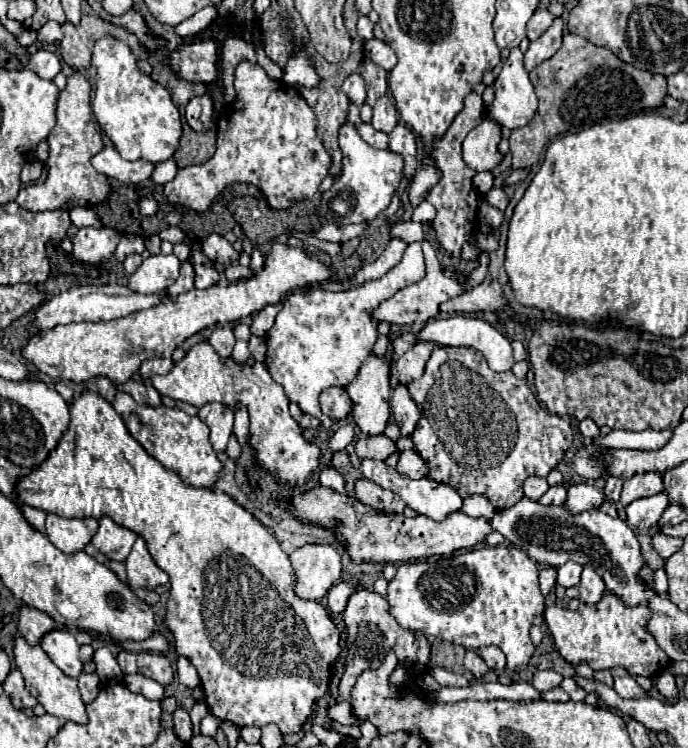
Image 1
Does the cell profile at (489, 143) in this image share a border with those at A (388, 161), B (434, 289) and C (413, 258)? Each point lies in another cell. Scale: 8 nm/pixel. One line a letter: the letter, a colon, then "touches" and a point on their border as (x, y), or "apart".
A: apart
B: apart
C: apart

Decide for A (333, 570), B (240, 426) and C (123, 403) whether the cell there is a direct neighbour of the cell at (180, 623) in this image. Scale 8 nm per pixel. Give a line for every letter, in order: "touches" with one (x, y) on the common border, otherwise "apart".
A: touches (296, 581)
B: apart
C: touches (152, 455)

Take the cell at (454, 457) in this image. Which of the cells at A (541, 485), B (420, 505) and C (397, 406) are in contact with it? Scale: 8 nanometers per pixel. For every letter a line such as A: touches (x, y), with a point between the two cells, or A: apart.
A: touches (529, 477)
B: touches (447, 485)
C: touches (416, 406)

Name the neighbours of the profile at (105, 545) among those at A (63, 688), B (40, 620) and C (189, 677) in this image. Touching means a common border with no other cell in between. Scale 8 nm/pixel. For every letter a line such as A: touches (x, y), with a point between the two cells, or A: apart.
A: apart
B: apart
C: apart

